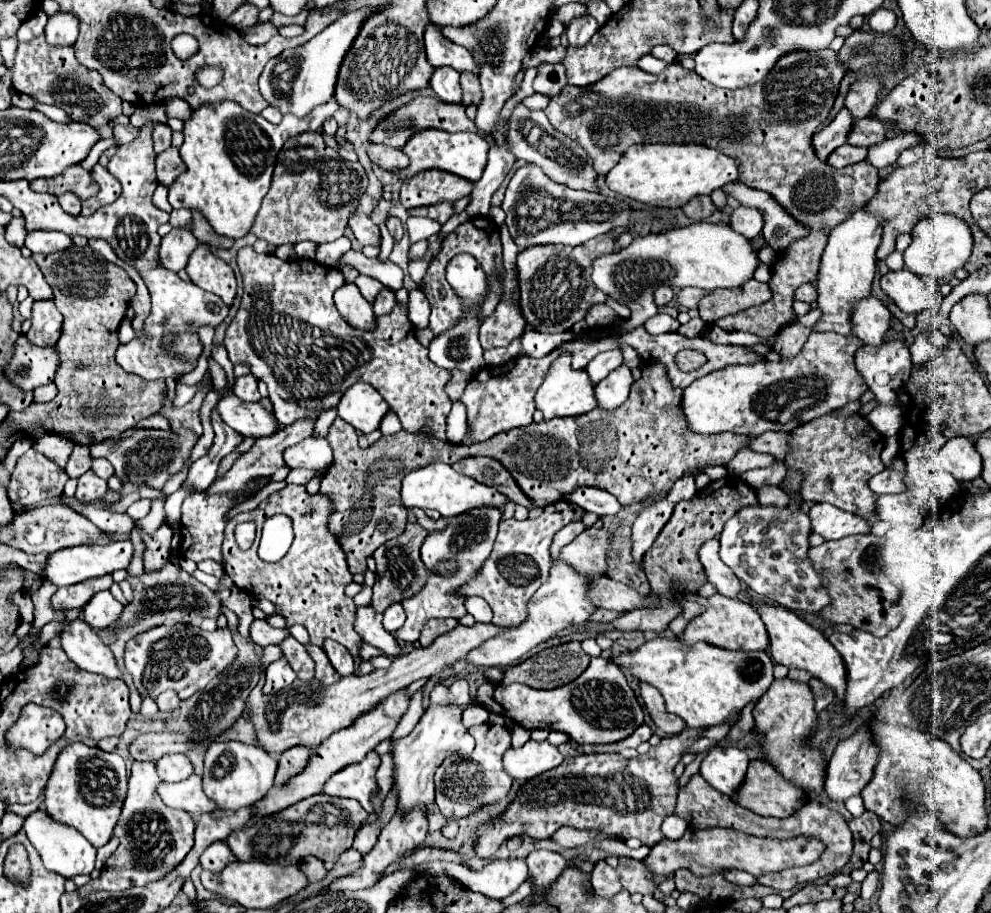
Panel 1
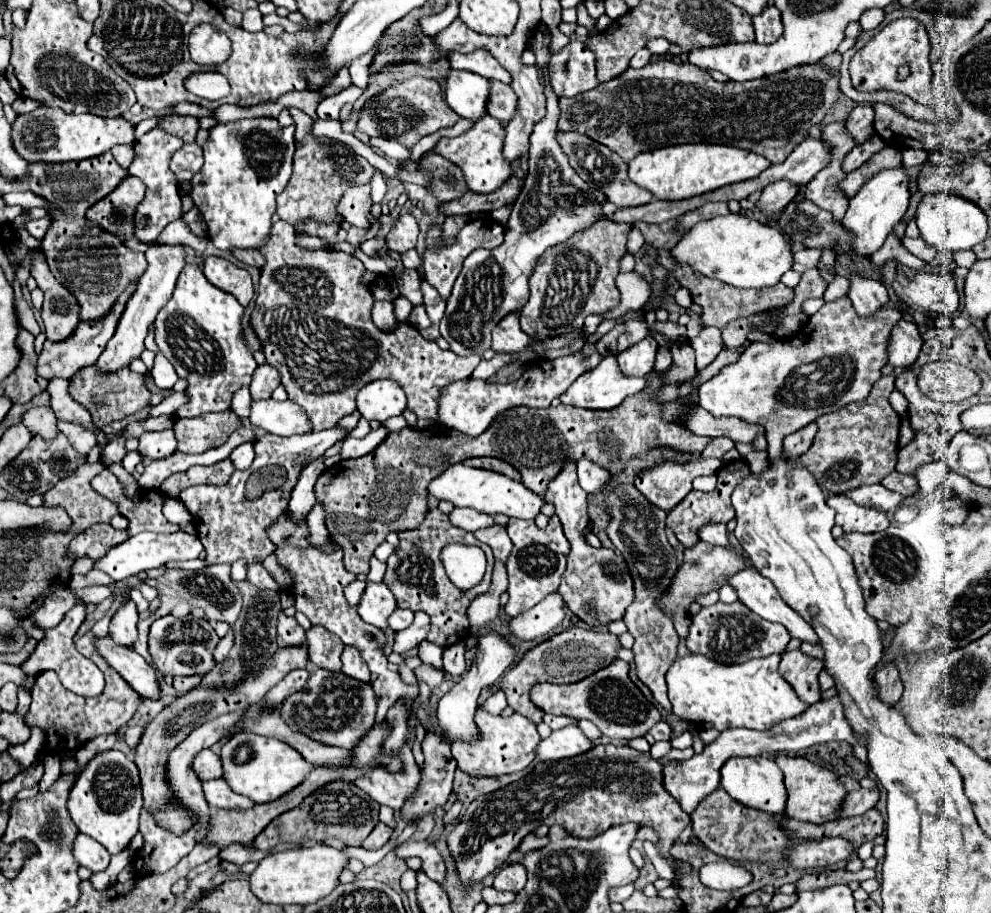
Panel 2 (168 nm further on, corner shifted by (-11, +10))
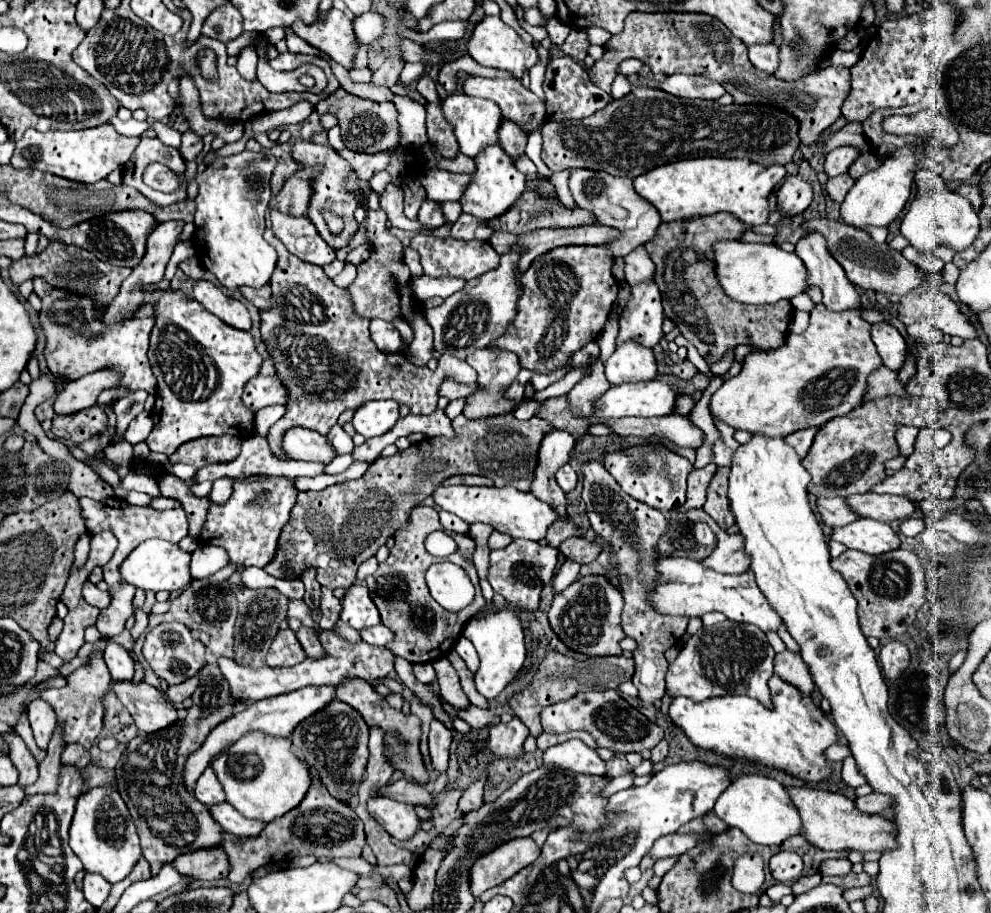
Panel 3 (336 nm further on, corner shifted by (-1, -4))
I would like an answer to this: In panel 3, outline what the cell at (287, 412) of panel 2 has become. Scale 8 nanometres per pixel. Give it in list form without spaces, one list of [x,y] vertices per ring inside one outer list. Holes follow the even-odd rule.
[[[289,428],[289,432],[285,432],[283,436],[281,448],[289,458],[297,460],[313,460],[329,464],[335,458],[335,452],[327,444],[325,436],[305,428]]]

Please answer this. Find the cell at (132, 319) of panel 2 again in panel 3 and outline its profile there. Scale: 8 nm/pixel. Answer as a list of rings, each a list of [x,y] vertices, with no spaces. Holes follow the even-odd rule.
[[[103,368],[101,372],[93,372],[87,374],[85,378],[77,378],[73,382],[69,382],[55,398],[55,412],[57,414],[71,414],[71,412],[79,412],[83,408],[89,408],[95,404],[97,396],[107,390],[113,388],[117,382],[121,382],[121,374]]]

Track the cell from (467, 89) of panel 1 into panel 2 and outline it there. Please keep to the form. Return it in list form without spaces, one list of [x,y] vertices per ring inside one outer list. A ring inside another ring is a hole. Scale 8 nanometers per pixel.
[[[491,82],[491,102],[487,106],[491,116],[507,124],[517,112],[517,94],[511,86],[505,86],[503,82]]]

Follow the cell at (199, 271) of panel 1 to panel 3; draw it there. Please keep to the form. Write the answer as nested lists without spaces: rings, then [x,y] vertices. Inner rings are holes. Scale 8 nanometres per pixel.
[[[197,280],[195,286],[193,286],[193,296],[209,312],[213,312],[217,318],[225,320],[225,324],[229,324],[233,328],[239,328],[239,330],[249,330],[251,328],[251,318],[249,318],[247,308],[239,300],[223,294],[213,282]]]

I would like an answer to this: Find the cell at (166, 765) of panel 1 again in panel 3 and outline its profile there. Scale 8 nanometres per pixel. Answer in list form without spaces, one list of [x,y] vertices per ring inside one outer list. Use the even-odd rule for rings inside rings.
[[[211,766],[205,768],[205,772],[199,776],[197,786],[195,786],[195,798],[199,802],[203,802],[205,806],[211,806],[211,804],[225,800],[225,792],[223,792],[215,772],[211,770]]]

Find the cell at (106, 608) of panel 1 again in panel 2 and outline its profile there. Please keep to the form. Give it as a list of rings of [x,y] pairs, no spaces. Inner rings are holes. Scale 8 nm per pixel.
[[[127,600],[115,612],[115,616],[109,624],[109,630],[111,630],[111,638],[115,644],[133,648],[133,644],[137,640],[137,610],[135,610],[133,600]]]

